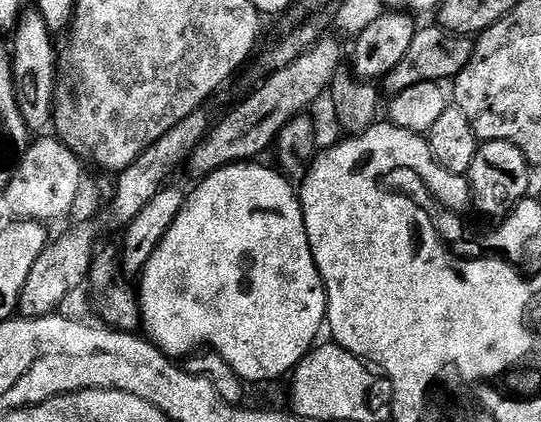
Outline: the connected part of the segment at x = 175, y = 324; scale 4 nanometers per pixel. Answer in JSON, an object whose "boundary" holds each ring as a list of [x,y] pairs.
{"boundary":[[[258,160],[234,162],[231,166],[221,166],[216,172],[201,179],[197,183],[198,187],[186,194],[186,203],[182,205],[182,211],[178,213],[176,220],[172,220],[172,228],[168,228],[164,240],[160,240],[156,252],[152,252],[148,264],[142,269],[140,275],[140,281],[142,281],[141,329],[147,330],[145,333],[153,339],[158,349],[171,360],[182,360],[178,358],[200,349],[201,346],[211,346],[246,382],[274,382],[282,377],[285,379],[294,367],[314,349],[319,341],[318,333],[327,325],[326,286],[322,283],[322,277],[312,256],[299,191],[295,187],[294,190],[290,187],[291,179],[285,173],[279,172],[273,165],[272,167],[261,166],[260,163],[261,161]]]}

